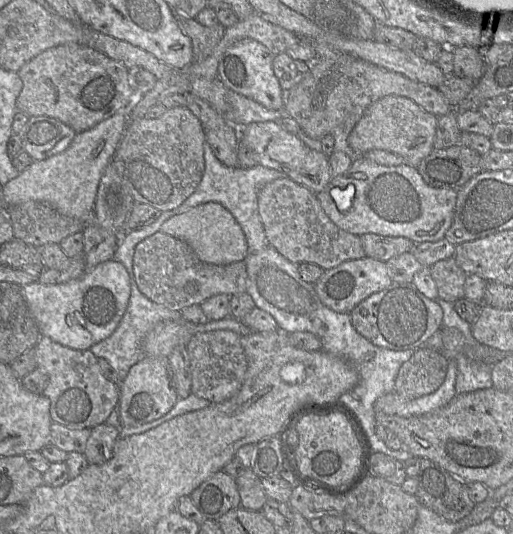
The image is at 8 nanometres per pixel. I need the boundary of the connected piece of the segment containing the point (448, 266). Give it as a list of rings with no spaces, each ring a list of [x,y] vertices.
[[[454,256],[434,263],[429,272],[434,279],[438,297],[450,303],[464,298],[467,274],[457,265]]]

